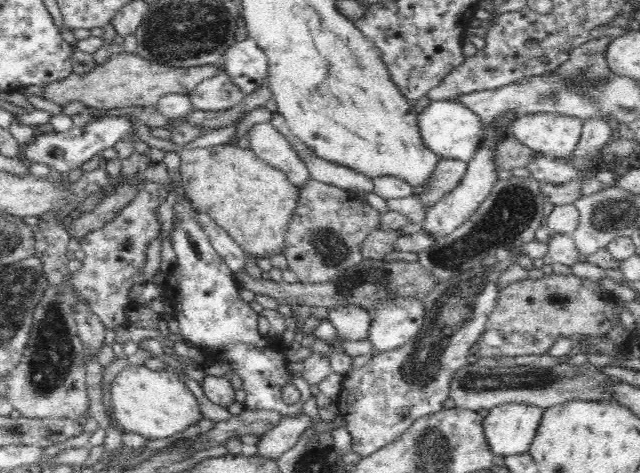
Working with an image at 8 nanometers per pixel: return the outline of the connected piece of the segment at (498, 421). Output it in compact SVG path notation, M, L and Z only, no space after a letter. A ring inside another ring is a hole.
M511 402L490 408L484 419L485 437L493 456L513 456L530 450L544 408Z

